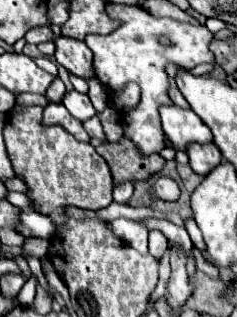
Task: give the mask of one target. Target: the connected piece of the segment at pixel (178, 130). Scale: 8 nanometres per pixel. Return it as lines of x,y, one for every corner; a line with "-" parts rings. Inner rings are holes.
163,106
161,110
161,124
169,140
185,150
189,142
211,142
211,130
197,118
197,114
189,108
179,108
179,106

